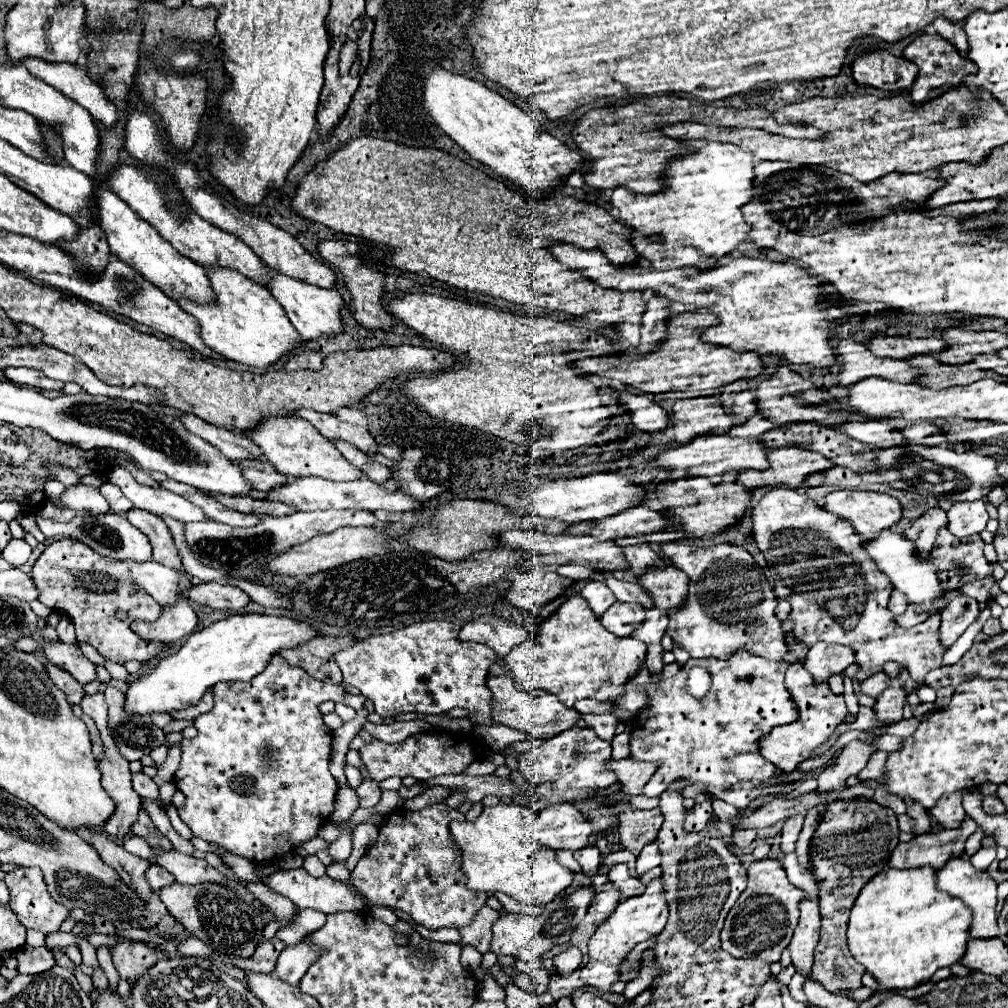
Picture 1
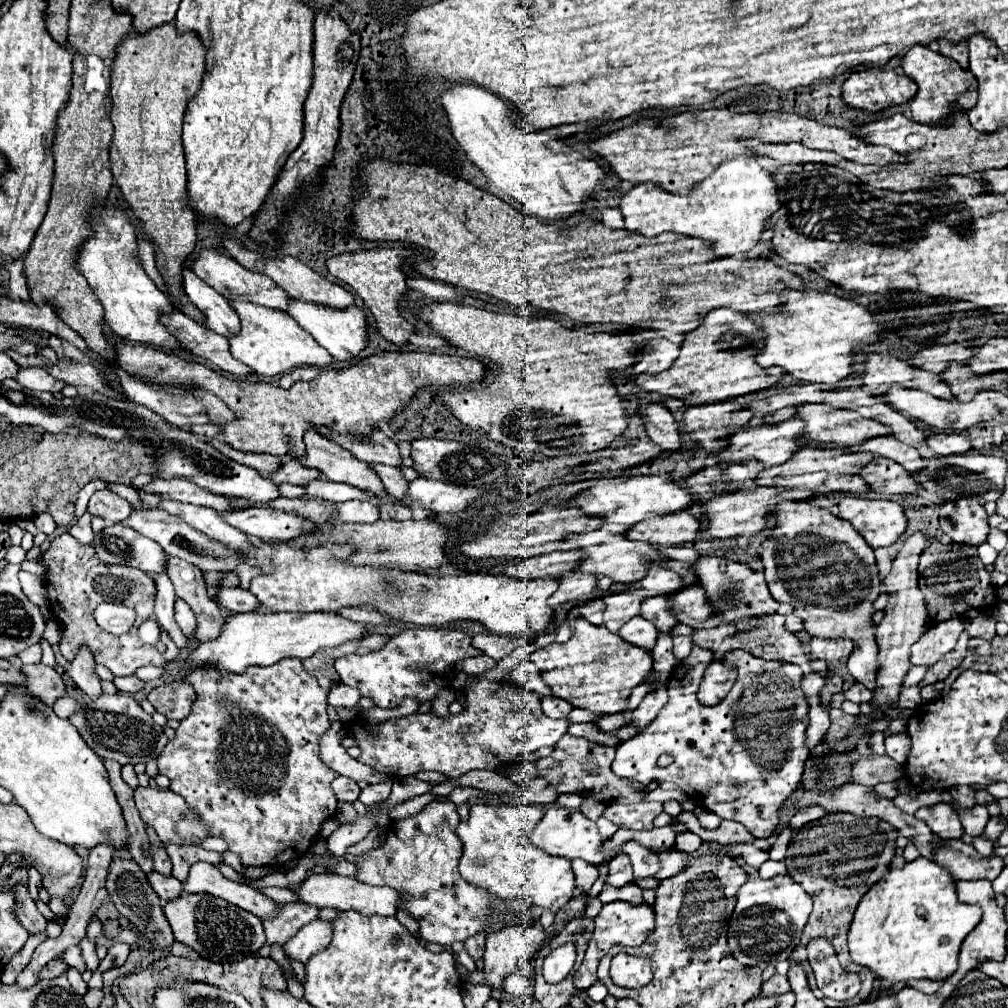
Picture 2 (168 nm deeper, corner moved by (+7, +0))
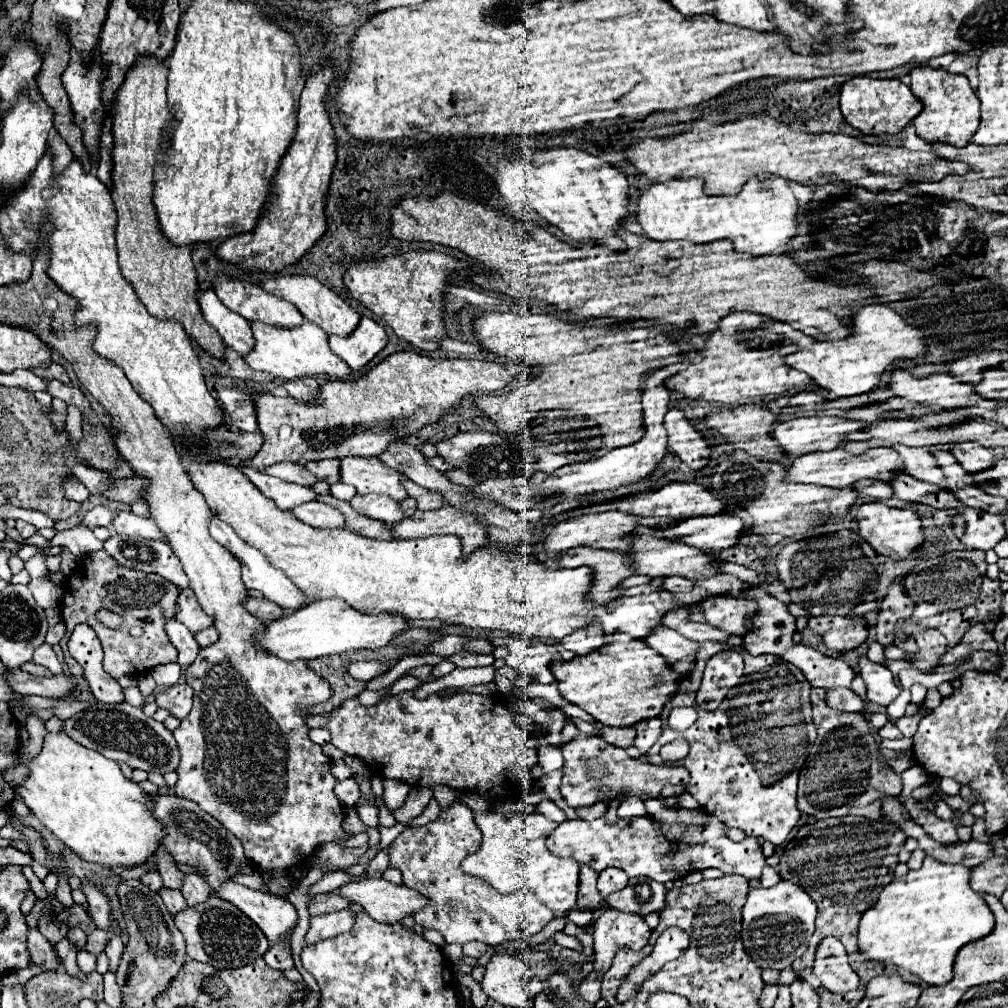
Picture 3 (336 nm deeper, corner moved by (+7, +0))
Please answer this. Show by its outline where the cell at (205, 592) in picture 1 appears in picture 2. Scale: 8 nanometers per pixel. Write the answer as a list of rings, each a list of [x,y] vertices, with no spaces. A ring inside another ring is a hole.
[[[221,586],[213,600],[217,602],[217,606],[221,606],[225,612],[253,612],[259,604],[259,600],[249,592],[249,590],[243,590],[243,588],[225,588]]]

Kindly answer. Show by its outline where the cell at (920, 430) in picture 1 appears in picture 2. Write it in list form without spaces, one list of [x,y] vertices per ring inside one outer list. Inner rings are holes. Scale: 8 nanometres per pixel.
[[[931,434],[927,436],[927,446],[937,454],[937,456],[947,456],[947,454],[963,454],[971,450],[969,438],[963,434]]]

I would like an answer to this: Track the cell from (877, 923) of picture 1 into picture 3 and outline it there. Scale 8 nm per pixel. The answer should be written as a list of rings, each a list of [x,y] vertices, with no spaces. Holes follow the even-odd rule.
[[[925,858],[923,866],[919,870],[911,870],[907,874],[907,880],[895,880],[887,884],[881,890],[879,902],[869,908],[859,924],[859,948],[865,956],[871,960],[893,964],[897,968],[909,970],[911,974],[919,976],[929,986],[943,986],[951,980],[951,968],[957,952],[979,938],[985,938],[989,932],[993,932],[995,916],[985,904],[985,900],[971,890],[969,886],[971,870],[965,866],[953,866],[937,862],[935,858]]]

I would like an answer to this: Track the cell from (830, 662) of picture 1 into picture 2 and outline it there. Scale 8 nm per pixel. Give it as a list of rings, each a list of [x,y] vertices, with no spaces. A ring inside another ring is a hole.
[[[813,638],[809,648],[811,648],[811,652],[809,652],[811,658],[825,660],[827,664],[831,664],[831,662],[845,660],[853,650],[853,642],[847,640],[847,638],[843,638],[843,640],[819,640],[819,638]]]

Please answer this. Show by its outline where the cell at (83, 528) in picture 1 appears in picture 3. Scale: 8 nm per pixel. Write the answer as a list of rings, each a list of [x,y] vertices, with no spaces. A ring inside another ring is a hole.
[[[115,534],[105,542],[105,552],[127,568],[155,572],[179,588],[189,586],[189,578],[183,572],[181,562],[163,540],[141,540],[135,536]]]

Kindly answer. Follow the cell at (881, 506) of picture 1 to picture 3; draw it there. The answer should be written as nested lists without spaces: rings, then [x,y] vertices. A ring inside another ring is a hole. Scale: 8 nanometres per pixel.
[[[871,502],[859,506],[859,536],[871,544],[871,548],[887,558],[907,558],[913,550],[921,548],[925,542],[923,528],[921,528],[921,518],[913,510],[899,510],[885,506],[881,502]]]

